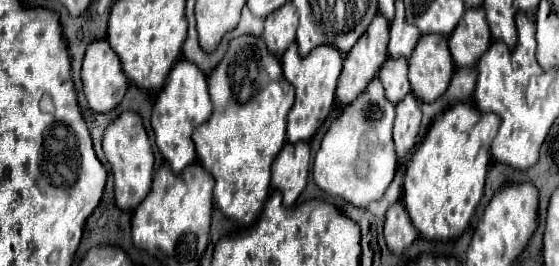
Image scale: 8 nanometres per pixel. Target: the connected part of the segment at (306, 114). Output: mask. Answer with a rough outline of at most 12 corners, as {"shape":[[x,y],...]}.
{"shape":[[335,47],[281,57],[295,103],[287,141],[309,141],[333,109],[343,67]]}

